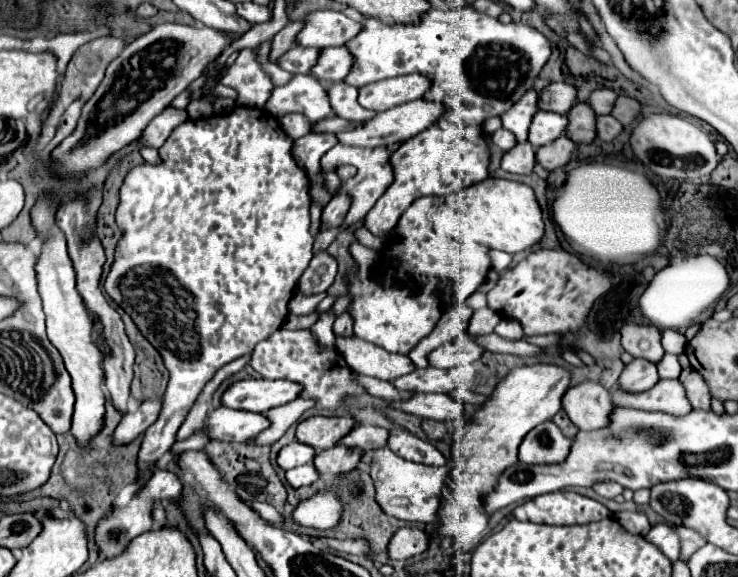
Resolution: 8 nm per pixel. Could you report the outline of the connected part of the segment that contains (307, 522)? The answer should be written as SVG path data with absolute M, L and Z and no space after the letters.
M324 490L304 502L298 504L294 510L294 522L300 526L310 526L310 528L334 528L340 518L342 504L334 496L332 490Z

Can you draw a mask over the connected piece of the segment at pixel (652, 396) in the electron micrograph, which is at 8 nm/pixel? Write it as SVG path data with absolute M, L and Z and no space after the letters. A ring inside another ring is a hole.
M678 379L658 380L656 386L638 394L630 394L614 388L612 398L614 404L624 408L646 410L646 412L670 412L672 416L686 416L686 412L692 410L686 390Z

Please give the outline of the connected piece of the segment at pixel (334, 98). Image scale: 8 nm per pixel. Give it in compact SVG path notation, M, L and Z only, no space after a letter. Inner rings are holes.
M340 82L340 84L330 86L326 92L330 96L330 104L332 104L336 116L346 118L346 120L354 120L354 122L366 122L366 120L372 120L374 118L374 112L364 110L356 102L358 88L350 86L346 82Z

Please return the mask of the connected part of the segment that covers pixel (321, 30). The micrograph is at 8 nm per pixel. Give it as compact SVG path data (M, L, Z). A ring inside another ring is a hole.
M314 10L304 18L304 26L296 36L296 44L306 48L344 46L360 32L360 24L334 10Z

